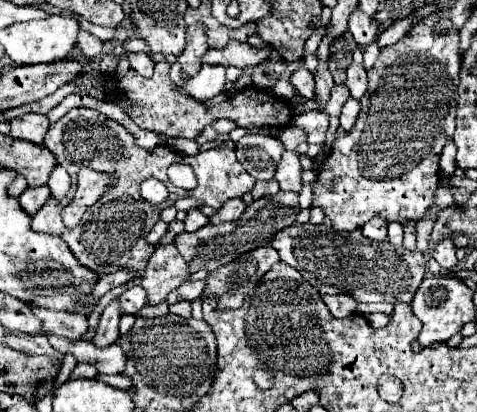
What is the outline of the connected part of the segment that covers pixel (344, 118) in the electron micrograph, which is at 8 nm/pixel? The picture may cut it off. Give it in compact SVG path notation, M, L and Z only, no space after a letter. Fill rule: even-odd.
M347 99L347 103L343 105L343 111L341 111L341 115L339 115L341 129L343 129L343 131L349 131L349 129L353 127L353 123L357 121L357 115L359 115L359 101Z

